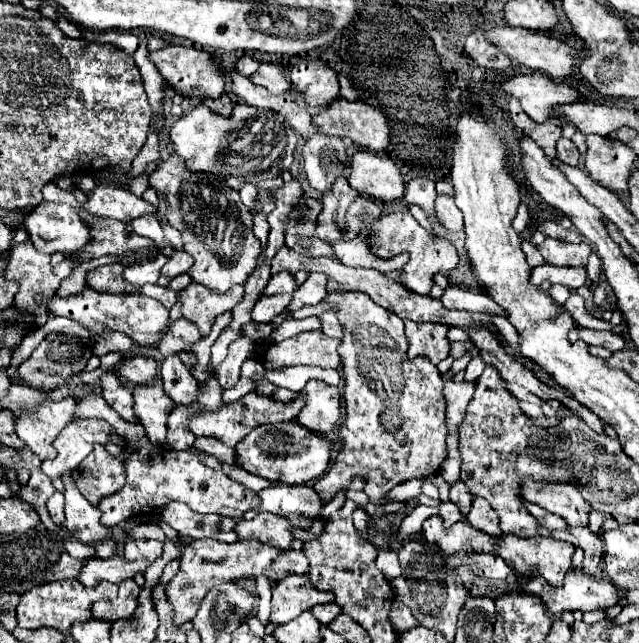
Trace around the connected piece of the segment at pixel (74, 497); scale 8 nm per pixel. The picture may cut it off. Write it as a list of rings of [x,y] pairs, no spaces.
[[[71,472],[61,476],[65,484],[65,528],[79,540],[79,542],[99,542],[113,534],[111,528],[103,526],[99,522],[101,512],[83,498],[83,494],[77,490]]]

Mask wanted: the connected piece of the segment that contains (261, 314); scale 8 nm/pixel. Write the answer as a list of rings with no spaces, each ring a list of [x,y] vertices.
[[[277,294],[277,296],[267,296],[267,298],[257,300],[253,308],[253,322],[257,324],[271,322],[279,312],[283,312],[289,306],[291,300],[293,300],[291,294]]]

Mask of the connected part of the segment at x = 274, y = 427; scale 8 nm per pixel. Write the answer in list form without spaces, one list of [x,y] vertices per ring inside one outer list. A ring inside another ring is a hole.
[[[287,420],[281,424],[269,424],[269,426],[257,426],[235,446],[239,466],[245,468],[249,474],[267,478],[273,484],[309,484],[317,478],[321,478],[327,472],[327,466],[331,458],[337,454],[335,442],[307,430],[297,420]]]

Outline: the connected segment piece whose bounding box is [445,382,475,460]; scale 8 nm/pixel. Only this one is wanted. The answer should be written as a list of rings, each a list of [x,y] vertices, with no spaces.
[[[447,382],[445,384],[445,398],[447,398],[447,450],[449,458],[459,460],[459,424],[465,420],[465,410],[469,400],[473,398],[475,384],[467,382],[467,386]]]

